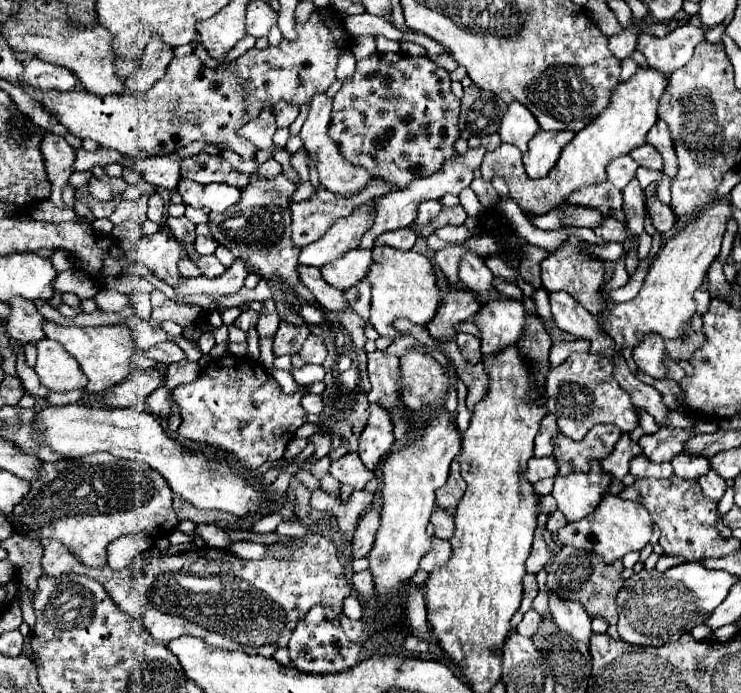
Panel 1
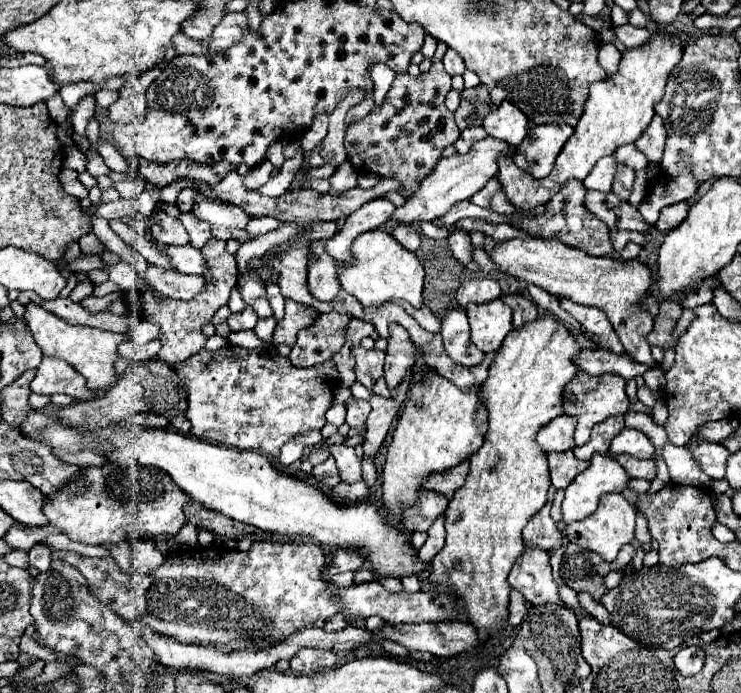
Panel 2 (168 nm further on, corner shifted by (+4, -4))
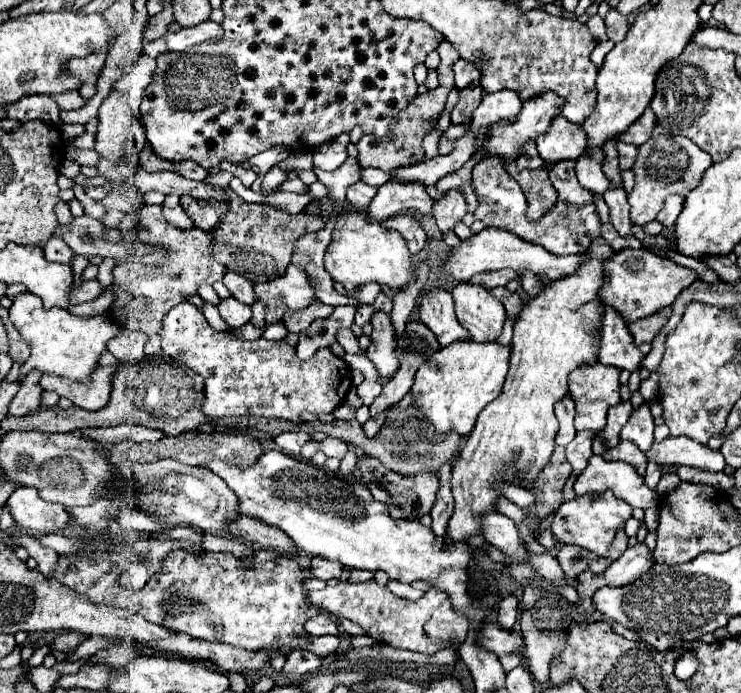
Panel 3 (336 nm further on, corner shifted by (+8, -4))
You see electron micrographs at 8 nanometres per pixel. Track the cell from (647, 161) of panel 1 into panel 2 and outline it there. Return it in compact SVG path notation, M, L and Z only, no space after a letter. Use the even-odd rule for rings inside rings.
M623 144L623 146L619 146L617 152L615 152L615 158L617 158L617 162L621 162L621 164L633 168L633 170L647 168L647 164L649 164L647 158L645 158L645 154L639 152L635 148L635 144Z

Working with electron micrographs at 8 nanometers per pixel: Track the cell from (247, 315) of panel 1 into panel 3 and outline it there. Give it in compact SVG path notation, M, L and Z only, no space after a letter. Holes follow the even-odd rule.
M235 298L221 300L221 304L217 308L221 312L221 318L229 324L229 328L239 328L251 320L251 306L241 304Z

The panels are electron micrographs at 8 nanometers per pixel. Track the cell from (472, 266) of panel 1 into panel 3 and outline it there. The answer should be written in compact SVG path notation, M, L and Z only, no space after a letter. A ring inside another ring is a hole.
M449 190L439 202L435 202L435 220L443 234L451 232L457 222L467 214L467 202L459 190Z

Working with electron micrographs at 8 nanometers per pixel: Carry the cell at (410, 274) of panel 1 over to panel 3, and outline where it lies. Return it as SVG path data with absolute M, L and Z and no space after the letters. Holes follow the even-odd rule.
M347 212L339 216L333 232L333 242L325 254L325 268L335 282L341 282L349 294L355 294L361 286L377 282L389 290L403 290L413 278L413 262L407 244L401 234L387 230L381 224L363 224L363 212Z

